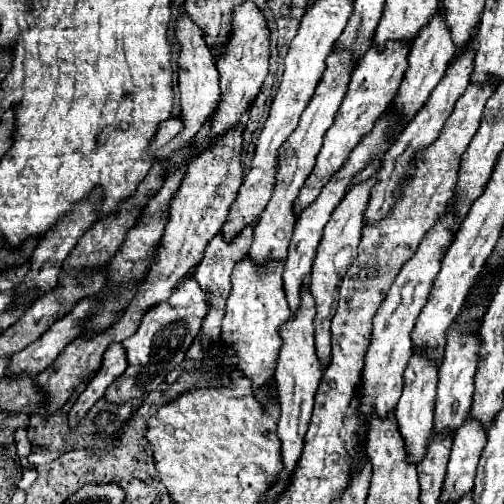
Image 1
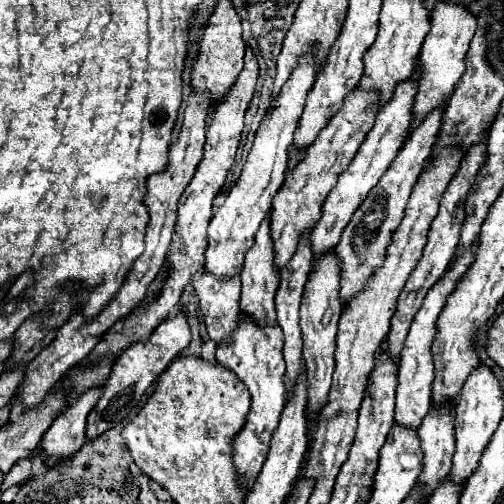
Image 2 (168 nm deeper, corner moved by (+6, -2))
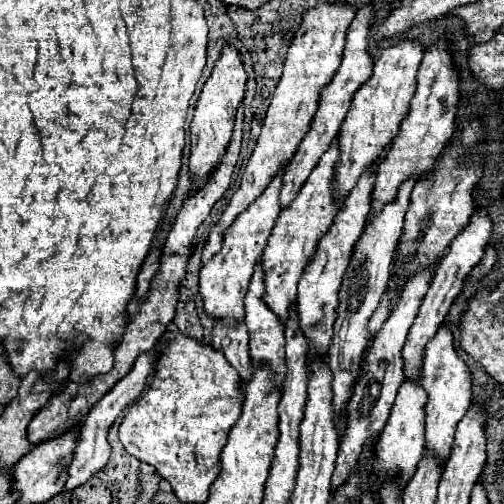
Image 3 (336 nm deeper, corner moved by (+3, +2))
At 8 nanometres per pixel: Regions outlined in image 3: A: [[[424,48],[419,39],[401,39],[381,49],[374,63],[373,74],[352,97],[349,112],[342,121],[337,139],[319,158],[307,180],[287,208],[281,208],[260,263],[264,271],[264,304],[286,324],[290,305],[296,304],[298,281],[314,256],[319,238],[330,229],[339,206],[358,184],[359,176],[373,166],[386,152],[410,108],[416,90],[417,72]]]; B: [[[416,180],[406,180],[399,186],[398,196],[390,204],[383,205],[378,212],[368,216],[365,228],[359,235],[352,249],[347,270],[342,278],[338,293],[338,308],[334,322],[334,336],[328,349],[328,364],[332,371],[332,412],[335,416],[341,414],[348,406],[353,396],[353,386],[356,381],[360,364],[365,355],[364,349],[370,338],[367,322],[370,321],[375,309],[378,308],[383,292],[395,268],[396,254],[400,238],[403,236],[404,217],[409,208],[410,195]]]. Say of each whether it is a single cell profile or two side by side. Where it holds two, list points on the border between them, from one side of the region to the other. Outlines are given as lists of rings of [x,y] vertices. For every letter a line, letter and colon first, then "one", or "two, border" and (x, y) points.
A: two, border (337, 139), (339, 155), (335, 162), (334, 178), (335, 204), (338, 207)
B: one

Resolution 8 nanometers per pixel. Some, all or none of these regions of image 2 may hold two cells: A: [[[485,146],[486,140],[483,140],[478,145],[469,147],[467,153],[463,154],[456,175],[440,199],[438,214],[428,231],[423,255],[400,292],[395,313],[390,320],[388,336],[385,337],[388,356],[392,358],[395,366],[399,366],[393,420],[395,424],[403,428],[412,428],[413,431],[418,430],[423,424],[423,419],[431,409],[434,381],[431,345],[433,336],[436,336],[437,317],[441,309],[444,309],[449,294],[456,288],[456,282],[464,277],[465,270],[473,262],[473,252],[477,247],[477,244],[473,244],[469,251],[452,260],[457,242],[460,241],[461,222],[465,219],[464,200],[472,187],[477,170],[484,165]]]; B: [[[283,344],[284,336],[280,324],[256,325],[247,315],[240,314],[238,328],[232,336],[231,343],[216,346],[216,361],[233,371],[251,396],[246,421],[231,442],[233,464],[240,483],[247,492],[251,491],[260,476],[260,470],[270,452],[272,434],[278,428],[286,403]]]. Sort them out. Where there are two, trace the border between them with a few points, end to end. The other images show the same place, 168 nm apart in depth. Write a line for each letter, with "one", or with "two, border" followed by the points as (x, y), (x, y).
A: two, border (453, 260), (441, 277), (427, 291), (420, 307), (415, 313), (399, 354), (399, 365)
B: one

